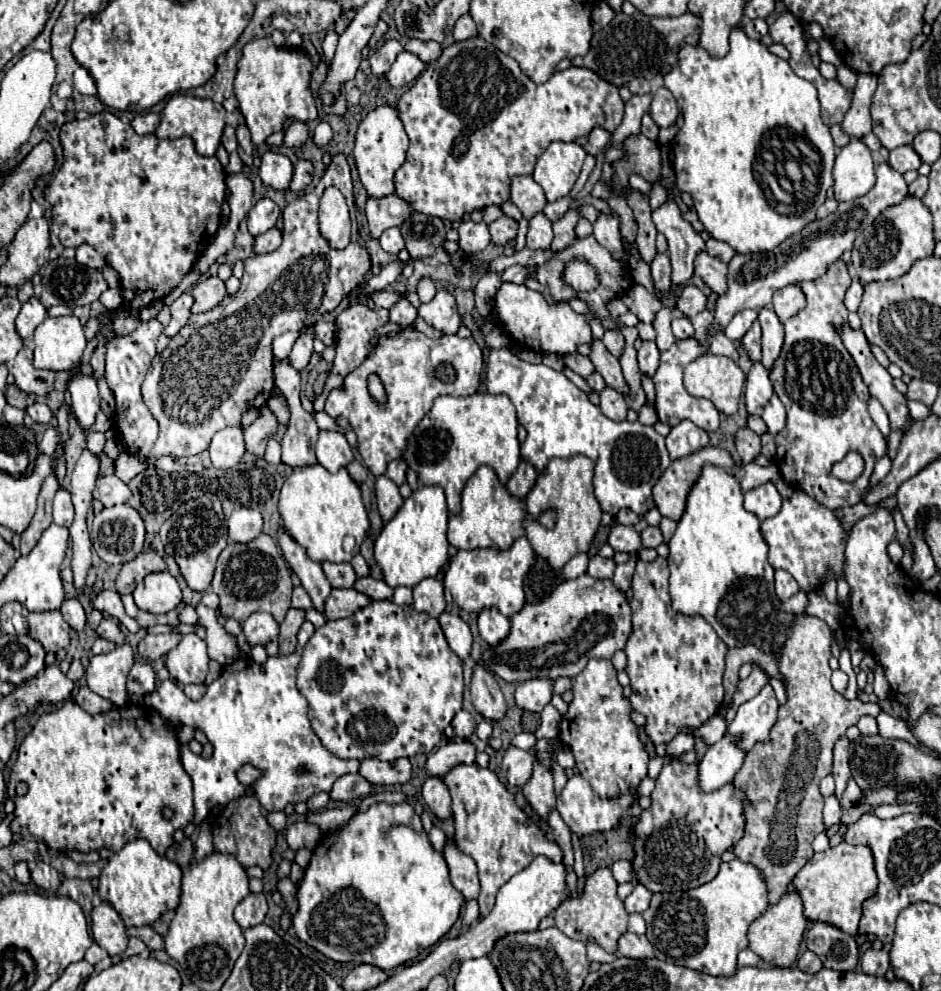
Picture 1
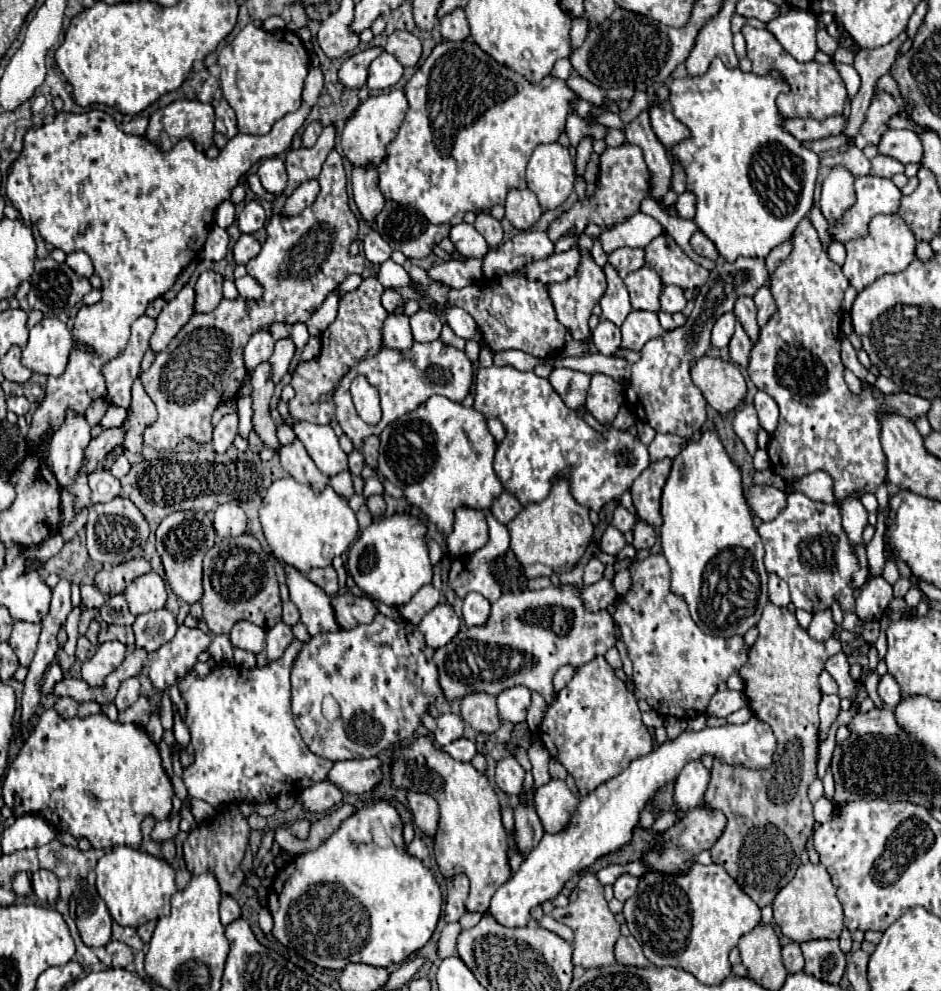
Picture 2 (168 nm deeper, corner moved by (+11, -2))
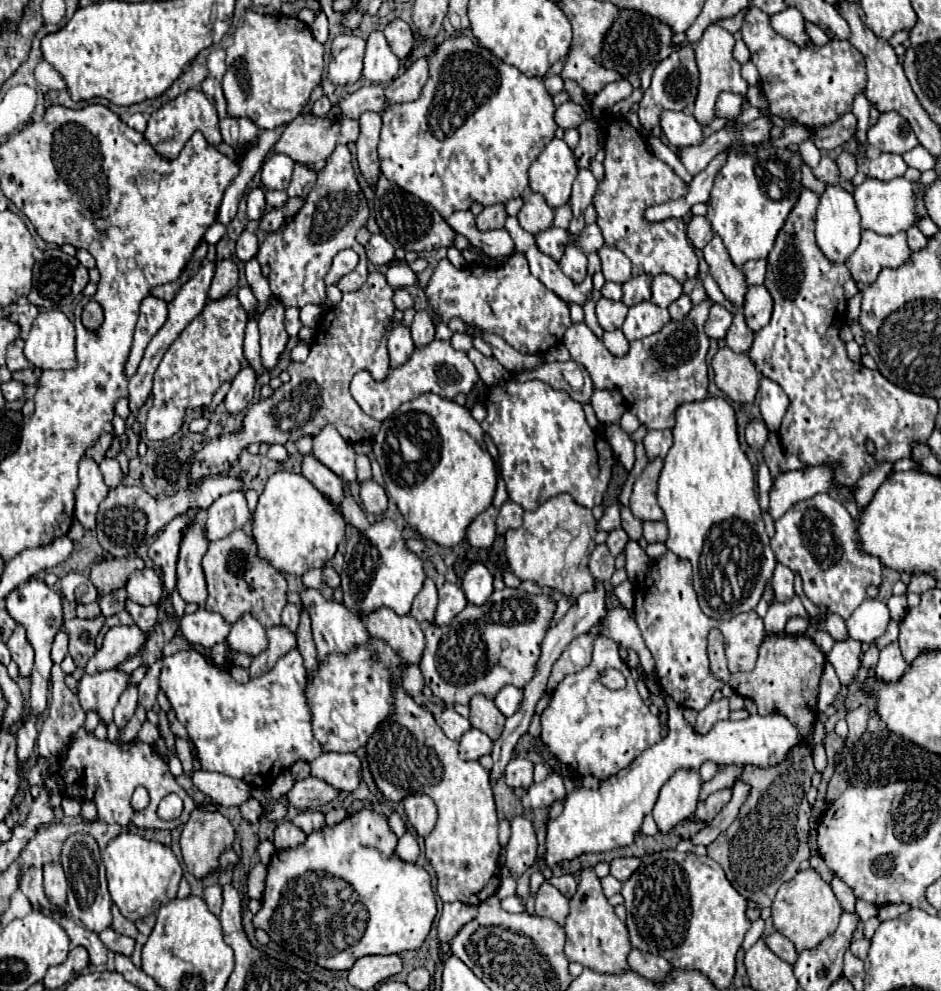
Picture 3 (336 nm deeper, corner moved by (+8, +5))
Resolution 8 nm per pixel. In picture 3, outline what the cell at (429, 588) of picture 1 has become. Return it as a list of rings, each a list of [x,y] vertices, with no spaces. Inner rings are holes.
[[[432,579],[424,581],[422,591],[416,595],[414,603],[412,603],[412,611],[410,615],[416,621],[432,621],[432,615],[436,611],[436,603],[438,603],[438,595],[436,595],[436,585]]]

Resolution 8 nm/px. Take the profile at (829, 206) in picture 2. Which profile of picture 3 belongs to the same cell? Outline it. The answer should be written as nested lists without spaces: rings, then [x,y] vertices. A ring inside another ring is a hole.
[[[840,185],[826,187],[826,191],[820,195],[818,215],[816,215],[816,243],[822,249],[822,253],[830,261],[848,261],[852,251],[860,243],[860,213],[856,207],[856,199],[850,191],[846,191]]]

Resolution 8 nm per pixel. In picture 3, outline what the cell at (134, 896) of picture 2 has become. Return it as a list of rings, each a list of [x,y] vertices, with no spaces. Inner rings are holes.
[[[124,831],[106,845],[106,849],[102,851],[102,861],[106,865],[112,901],[118,905],[120,913],[130,921],[156,913],[156,909],[162,903],[176,897],[178,883],[182,879],[182,867],[172,849],[162,843],[148,841],[132,831]]]

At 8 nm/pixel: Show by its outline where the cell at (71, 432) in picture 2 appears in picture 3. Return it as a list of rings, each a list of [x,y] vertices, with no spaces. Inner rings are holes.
[[[82,457],[78,461],[78,479],[80,479],[80,483],[74,493],[74,499],[76,499],[74,515],[86,529],[94,529],[96,511],[98,511],[100,501],[108,493],[108,487],[102,481],[98,463],[90,457]]]

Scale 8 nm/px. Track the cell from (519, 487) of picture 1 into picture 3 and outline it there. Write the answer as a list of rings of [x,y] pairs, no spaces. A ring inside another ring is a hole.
[[[506,501],[498,513],[498,519],[496,519],[496,527],[500,533],[506,533],[508,529],[516,529],[520,527],[522,523],[522,515],[524,515],[524,509],[514,503],[514,501]]]

